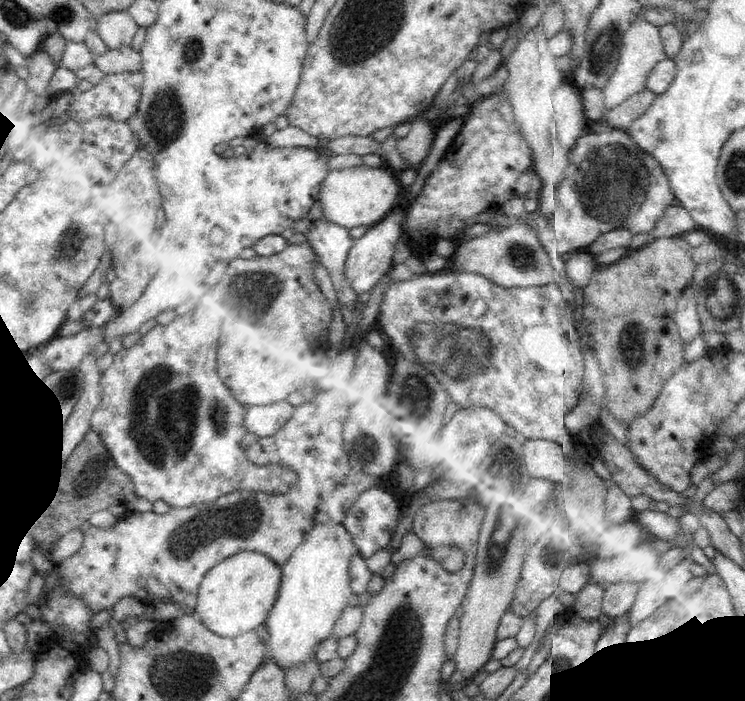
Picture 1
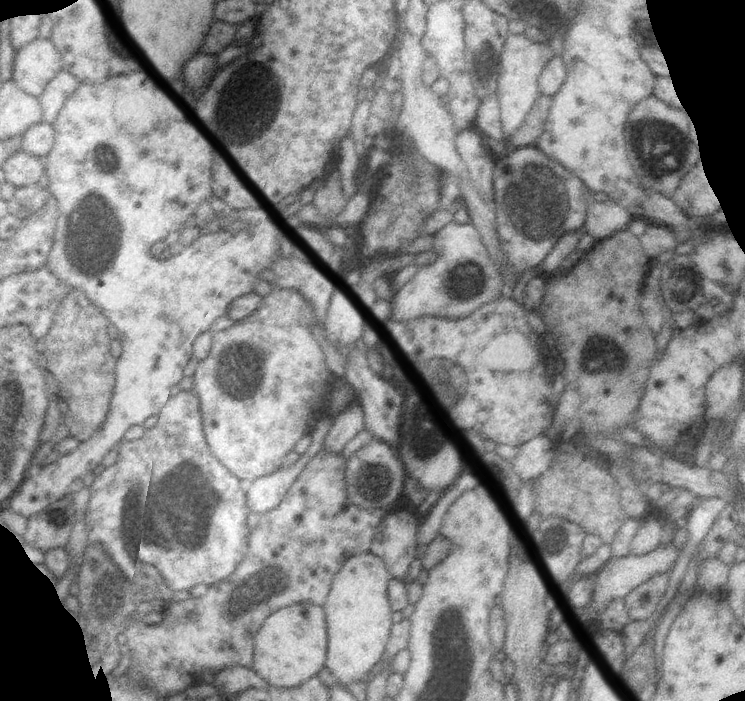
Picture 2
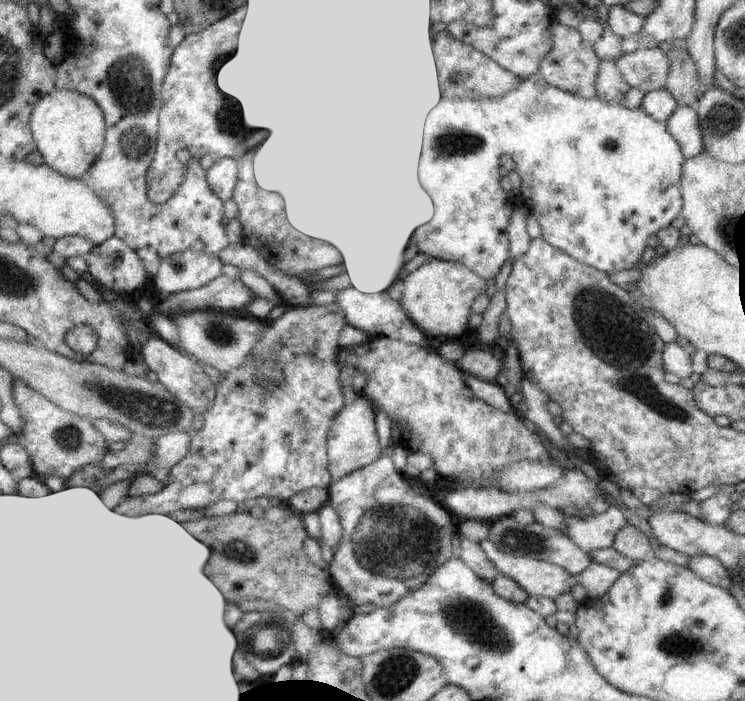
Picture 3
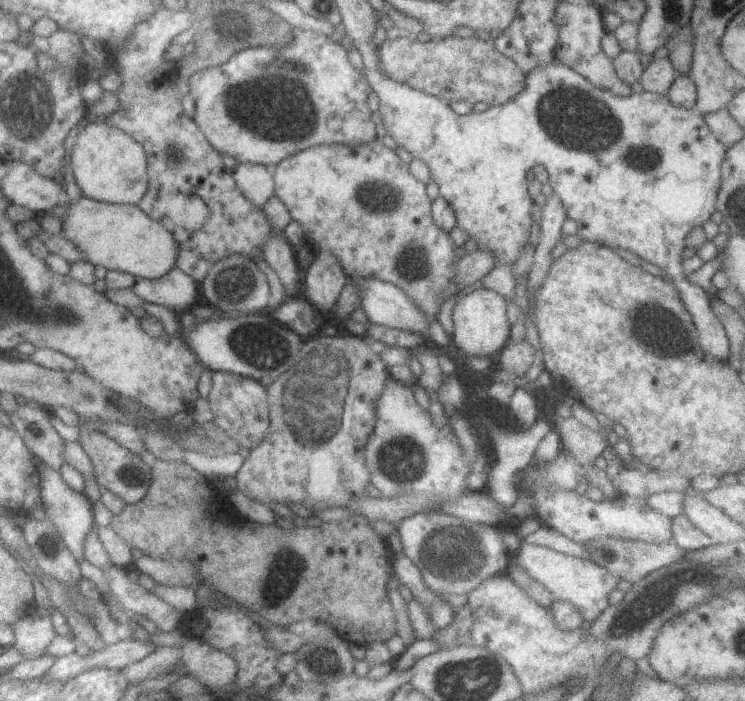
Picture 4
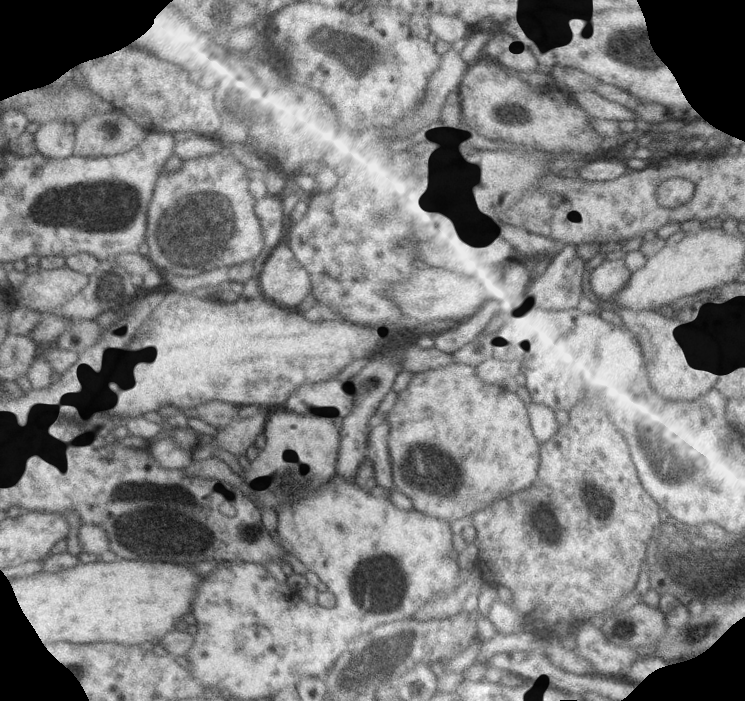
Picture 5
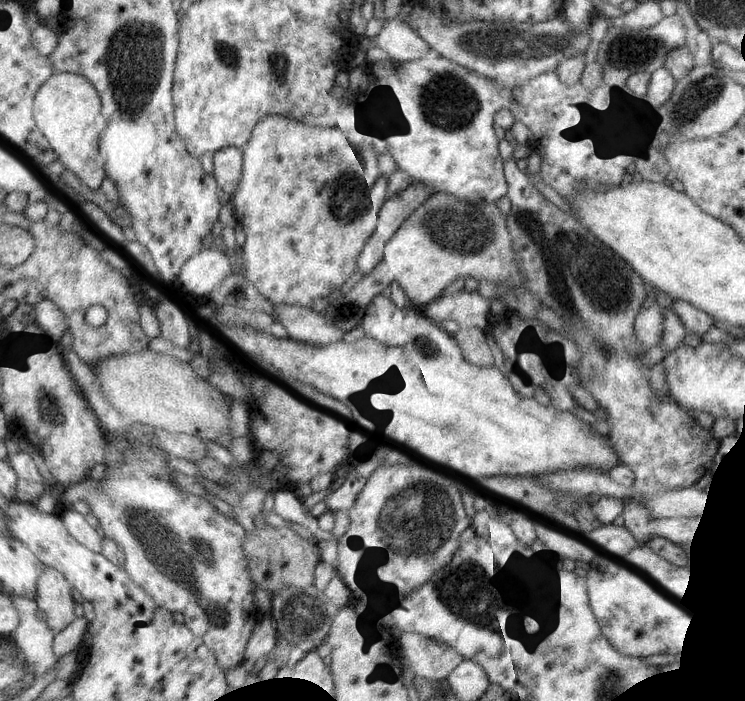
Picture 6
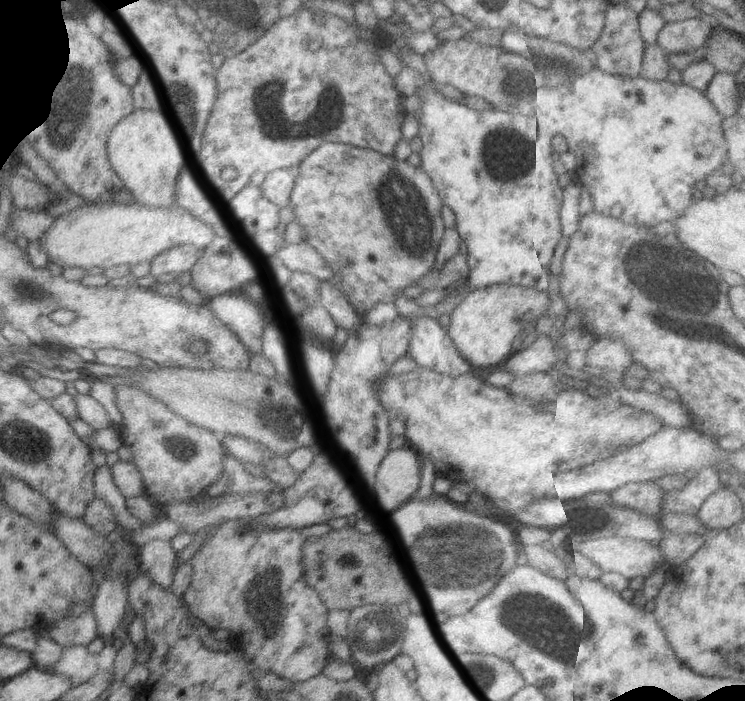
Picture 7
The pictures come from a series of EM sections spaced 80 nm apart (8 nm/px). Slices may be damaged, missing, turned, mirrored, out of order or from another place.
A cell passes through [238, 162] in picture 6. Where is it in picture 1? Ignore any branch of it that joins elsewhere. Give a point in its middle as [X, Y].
[265, 418]

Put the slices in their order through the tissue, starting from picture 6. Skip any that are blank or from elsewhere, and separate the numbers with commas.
6, 5, 7, 3, 1, 2, 4

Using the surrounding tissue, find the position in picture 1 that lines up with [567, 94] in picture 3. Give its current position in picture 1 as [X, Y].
[147, 93]

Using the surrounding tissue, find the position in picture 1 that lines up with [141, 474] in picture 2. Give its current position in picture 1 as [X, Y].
[162, 362]

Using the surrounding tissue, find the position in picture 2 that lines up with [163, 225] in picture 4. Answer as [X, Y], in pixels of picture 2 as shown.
[331, 573]

